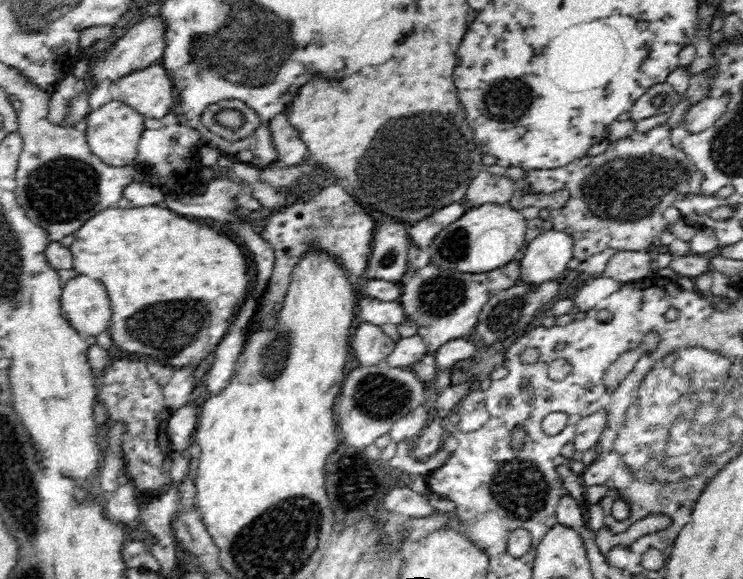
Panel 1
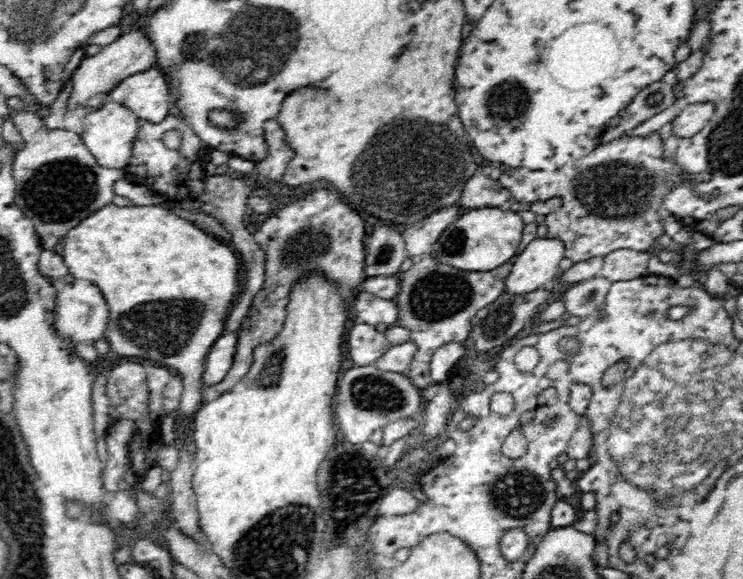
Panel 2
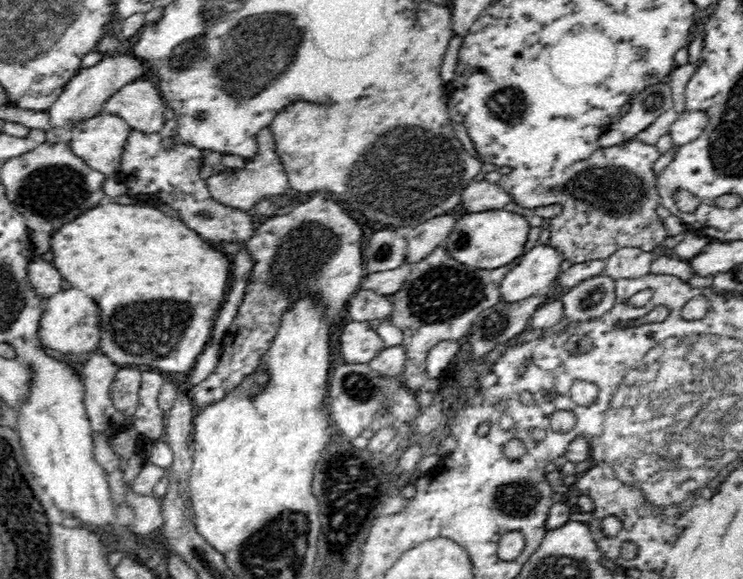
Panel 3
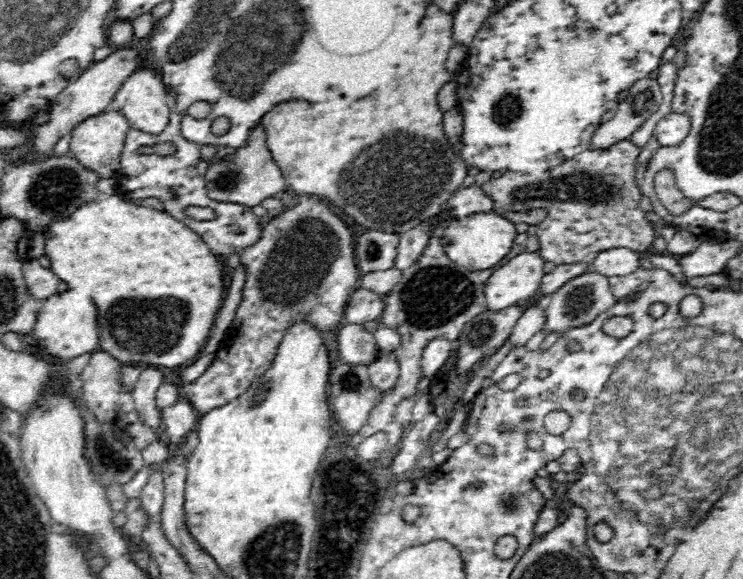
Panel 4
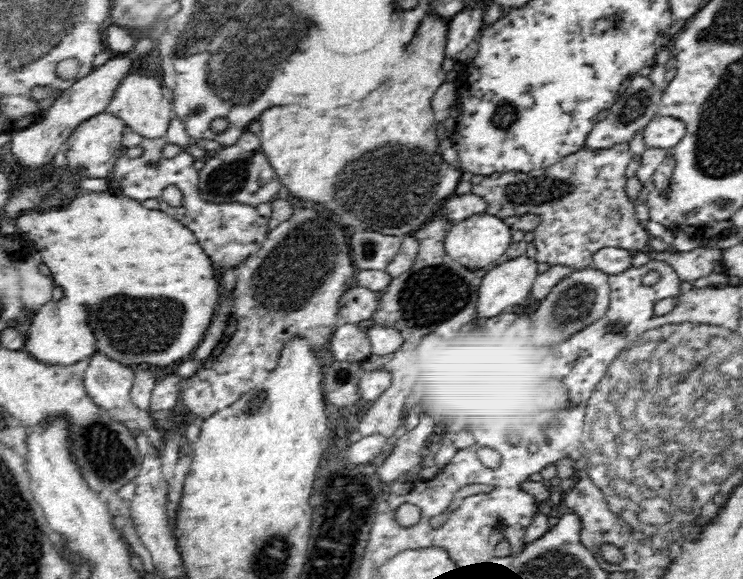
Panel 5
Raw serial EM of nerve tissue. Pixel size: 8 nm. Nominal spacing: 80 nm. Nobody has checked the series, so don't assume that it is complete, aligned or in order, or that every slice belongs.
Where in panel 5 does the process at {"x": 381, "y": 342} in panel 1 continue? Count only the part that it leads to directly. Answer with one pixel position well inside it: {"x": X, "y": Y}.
{"x": 351, "y": 344}

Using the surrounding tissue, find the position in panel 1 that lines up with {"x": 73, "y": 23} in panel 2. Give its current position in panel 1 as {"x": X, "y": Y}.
{"x": 73, "y": 23}

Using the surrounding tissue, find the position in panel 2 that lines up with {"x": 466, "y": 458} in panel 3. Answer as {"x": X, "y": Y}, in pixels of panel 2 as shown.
{"x": 465, "y": 458}

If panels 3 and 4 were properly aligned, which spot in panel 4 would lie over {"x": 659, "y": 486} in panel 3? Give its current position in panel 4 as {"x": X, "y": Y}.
{"x": 655, "y": 491}

